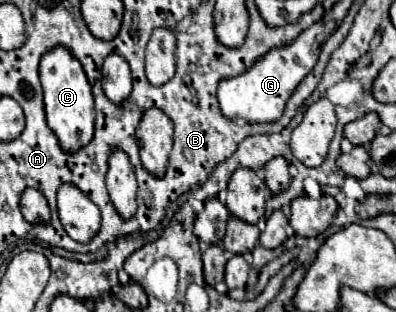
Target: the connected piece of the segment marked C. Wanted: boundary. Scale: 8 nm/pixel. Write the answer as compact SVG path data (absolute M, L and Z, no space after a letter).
M55 47L55 51L49 51L47 55L41 57L39 77L45 95L45 115L49 129L57 135L63 151L67 153L79 151L93 139L93 121L95 121L95 103L91 95L91 85L87 81L87 75L83 73L81 63L65 47Z

